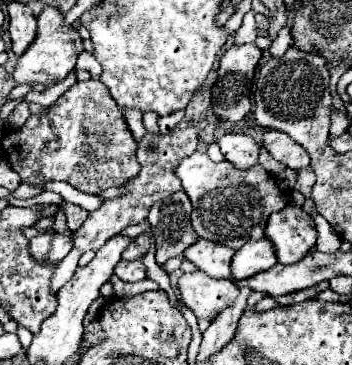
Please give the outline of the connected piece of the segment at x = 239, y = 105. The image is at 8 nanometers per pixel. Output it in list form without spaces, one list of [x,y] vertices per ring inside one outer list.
[[[254,42],[252,44],[242,44],[242,46],[232,46],[230,50],[226,50],[226,54],[220,60],[218,82],[212,88],[212,108],[214,108],[214,114],[218,118],[238,122],[250,112],[248,94],[250,94],[254,70],[256,70],[256,64],[258,64],[260,56],[262,56],[262,50]]]

